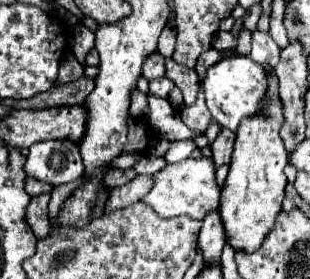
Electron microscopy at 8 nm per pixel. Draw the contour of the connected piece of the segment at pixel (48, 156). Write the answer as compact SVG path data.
M47 140L29 148L25 172L35 180L59 186L81 178L85 170L79 148L73 142Z

